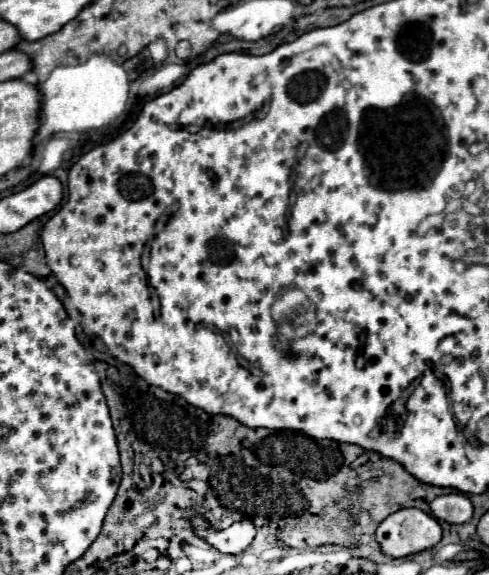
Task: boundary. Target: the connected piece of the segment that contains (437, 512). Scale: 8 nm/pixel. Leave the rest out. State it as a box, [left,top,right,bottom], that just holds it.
[430,493,472,523]

